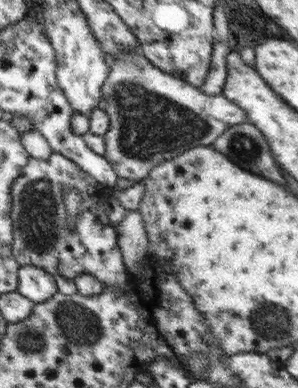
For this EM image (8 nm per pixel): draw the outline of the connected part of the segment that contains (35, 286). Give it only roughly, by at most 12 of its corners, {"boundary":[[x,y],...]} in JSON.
{"boundary":[[22,267],[20,292],[37,304],[59,293],[57,277]]}

